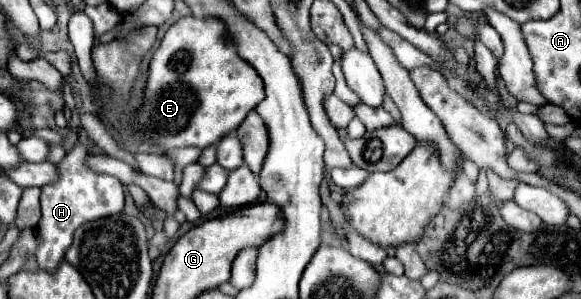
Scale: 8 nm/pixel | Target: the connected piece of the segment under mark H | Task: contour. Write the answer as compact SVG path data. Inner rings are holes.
M77 143L63 161L57 163L59 169L59 181L55 185L45 185L41 189L41 221L37 223L37 235L39 235L39 247L37 247L37 263L43 271L53 273L57 271L59 263L65 259L65 251L71 247L73 233L79 229L79 225L85 225L87 221L95 221L101 217L109 217L113 213L123 211L125 193L123 185L117 177L95 173L87 165L87 149L85 145Z

